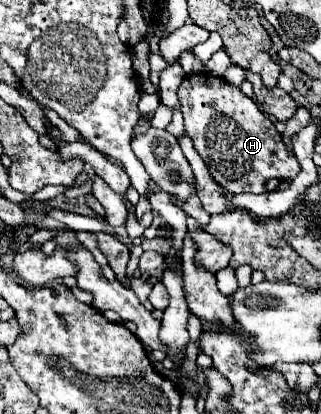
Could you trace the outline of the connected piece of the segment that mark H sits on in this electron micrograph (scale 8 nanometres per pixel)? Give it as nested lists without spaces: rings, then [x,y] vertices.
[[[208,72],[188,74],[178,88],[178,98],[184,114],[184,128],[186,134],[190,134],[196,152],[208,164],[214,180],[232,194],[262,194],[266,192],[266,182],[270,178],[286,180],[300,172],[296,158],[286,152],[286,146],[268,116],[252,98],[224,78]]]

